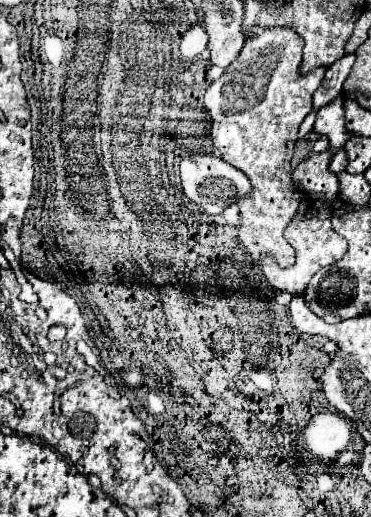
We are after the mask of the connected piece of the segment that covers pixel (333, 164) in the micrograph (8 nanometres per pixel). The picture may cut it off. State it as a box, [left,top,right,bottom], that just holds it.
[328,146,348,174]

